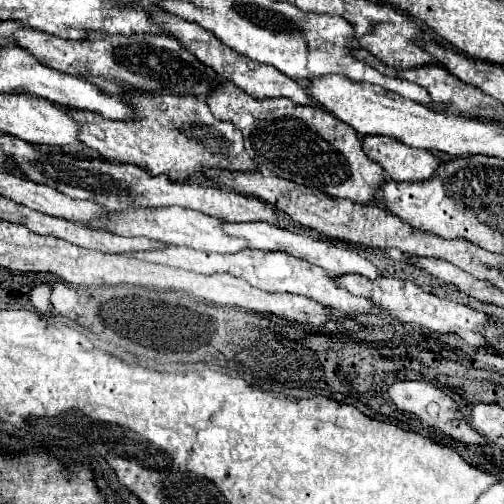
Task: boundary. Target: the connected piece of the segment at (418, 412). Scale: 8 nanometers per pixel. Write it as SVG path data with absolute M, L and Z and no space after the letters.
M405 380L405 382L395 382L393 386L389 386L387 394L389 394L391 402L393 402L401 412L417 416L419 420L427 422L429 426L439 428L441 432L449 434L451 438L461 440L463 444L481 444L481 442L483 442L483 436L477 434L477 432L467 424L467 420L463 418L459 406L457 406L447 394L443 394L439 388L435 388L433 384L429 384L429 382L407 382L407 380Z

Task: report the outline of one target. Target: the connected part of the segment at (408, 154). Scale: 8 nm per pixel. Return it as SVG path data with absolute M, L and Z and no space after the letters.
M363 136L363 152L375 160L391 180L397 182L425 182L437 172L441 160L429 150L409 148L397 138Z

